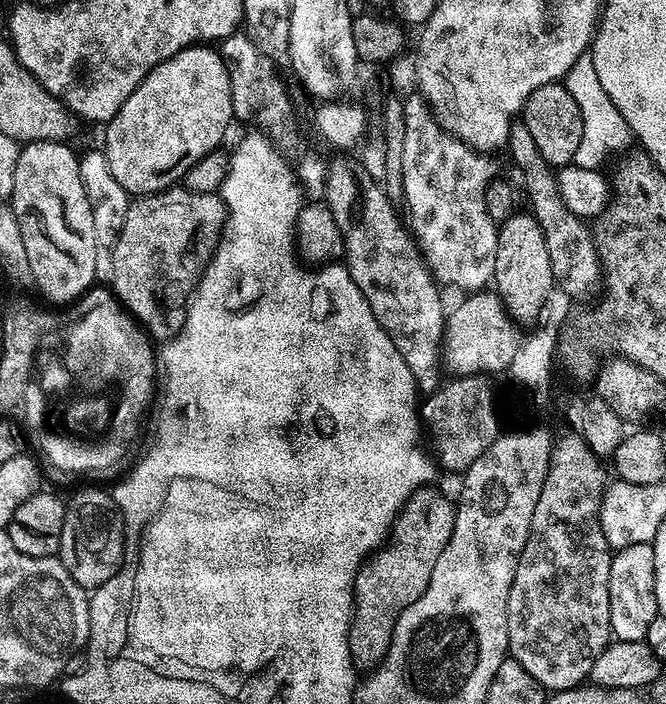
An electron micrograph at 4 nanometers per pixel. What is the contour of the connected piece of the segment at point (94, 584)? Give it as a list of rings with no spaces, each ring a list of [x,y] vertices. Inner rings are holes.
[[[84,488],[81,492],[73,494],[72,501],[67,501],[58,559],[66,566],[70,578],[74,578],[74,582],[78,582],[78,586],[85,590],[101,588],[107,580],[114,578],[124,560],[124,523],[120,520],[116,504],[107,491],[103,492],[100,488]]]

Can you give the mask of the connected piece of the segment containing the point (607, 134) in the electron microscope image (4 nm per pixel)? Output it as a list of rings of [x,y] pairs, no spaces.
[[[591,53],[579,56],[578,62],[566,73],[562,83],[566,90],[570,90],[574,102],[578,102],[578,110],[582,110],[582,142],[578,142],[578,150],[574,153],[572,164],[600,170],[611,156],[624,151],[627,153],[628,143],[633,143],[634,140],[633,134],[628,128],[626,118],[622,118],[618,106],[610,100],[610,94],[602,88]]]

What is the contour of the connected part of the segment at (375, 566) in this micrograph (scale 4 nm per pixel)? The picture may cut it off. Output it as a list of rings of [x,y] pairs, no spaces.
[[[425,486],[408,499],[396,518],[387,542],[356,576],[348,645],[350,658],[357,669],[371,670],[379,664],[390,646],[398,614],[402,614],[410,602],[418,602],[422,590],[426,590],[430,582],[430,573],[434,571],[442,550],[446,550],[446,542],[450,542],[456,505],[434,489]]]

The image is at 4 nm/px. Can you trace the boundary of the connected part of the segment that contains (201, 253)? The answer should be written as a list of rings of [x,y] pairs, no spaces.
[[[183,186],[138,196],[129,203],[122,234],[110,249],[110,288],[153,341],[167,342],[183,326],[188,301],[216,250],[225,215],[224,201],[217,193],[191,192]]]

